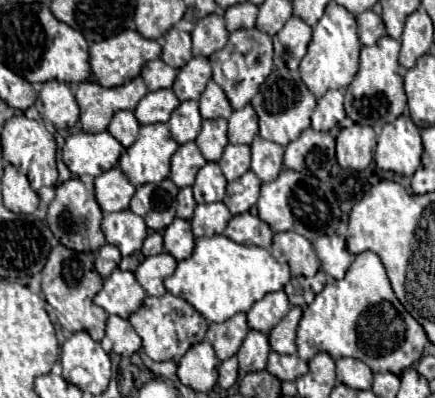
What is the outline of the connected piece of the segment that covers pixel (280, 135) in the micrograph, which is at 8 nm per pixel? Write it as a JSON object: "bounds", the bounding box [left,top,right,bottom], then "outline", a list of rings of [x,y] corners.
{"bounds":[251,69,315,145],"outline":[[[273,69],[265,83],[259,87],[259,93],[251,99],[251,105],[257,113],[259,135],[279,145],[287,145],[301,135],[311,125],[311,113],[315,109],[315,95],[299,79],[285,79],[279,69]]]}

